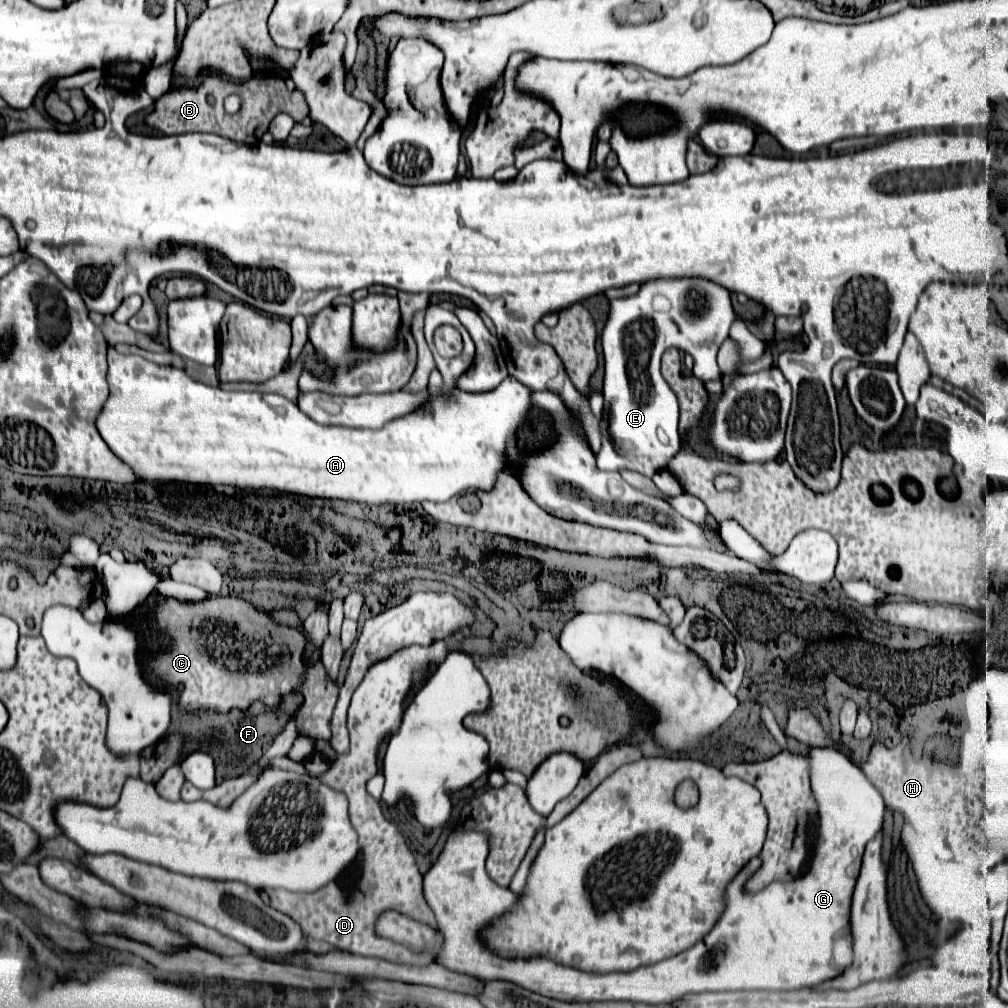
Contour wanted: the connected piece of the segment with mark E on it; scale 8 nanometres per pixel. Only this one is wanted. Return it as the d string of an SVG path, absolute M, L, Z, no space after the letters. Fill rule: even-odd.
M683 277L683 279L651 279L647 283L641 285L639 293L631 295L631 297L623 297L623 299L611 299L609 303L609 317L607 317L607 323L605 323L605 329L603 329L603 355L605 355L605 383L603 383L603 397L605 397L605 415L603 415L603 425L605 425L605 417L607 417L607 433L611 437L611 443L603 437L603 449L597 453L597 467L601 471L621 471L621 469L631 469L631 471L637 471L645 477L653 477L657 471L661 471L669 461L671 457L681 449L679 447L679 403L675 393L669 387L661 374L661 358L663 353L671 347L679 349L679 351L685 351L689 353L693 359L695 359L695 377L703 379L703 381L715 381L715 379L721 379L721 371L719 371L719 365L717 365L717 351L719 347L723 345L723 341L729 337L729 329L733 325L733 321L737 319L739 315L735 313L733 309L733 303L731 303L731 295L725 287L721 285L715 285L713 281L709 279L701 279L701 277Z

